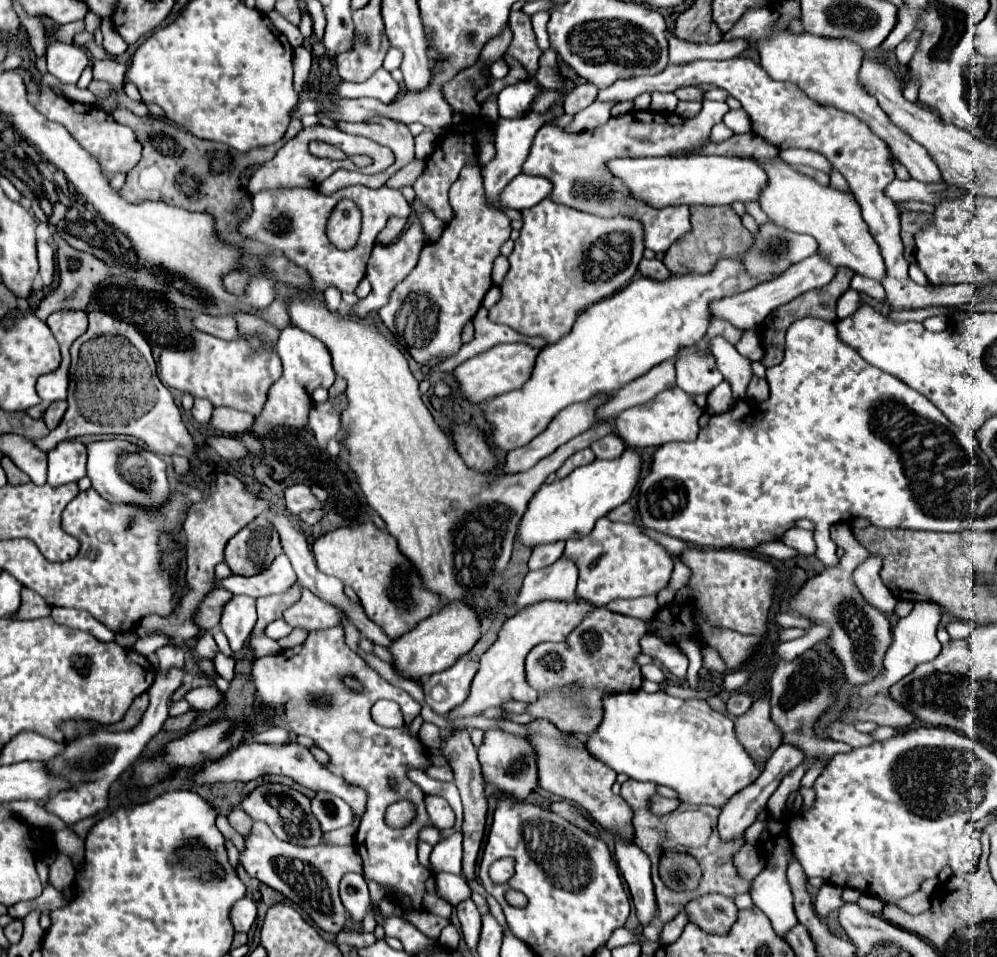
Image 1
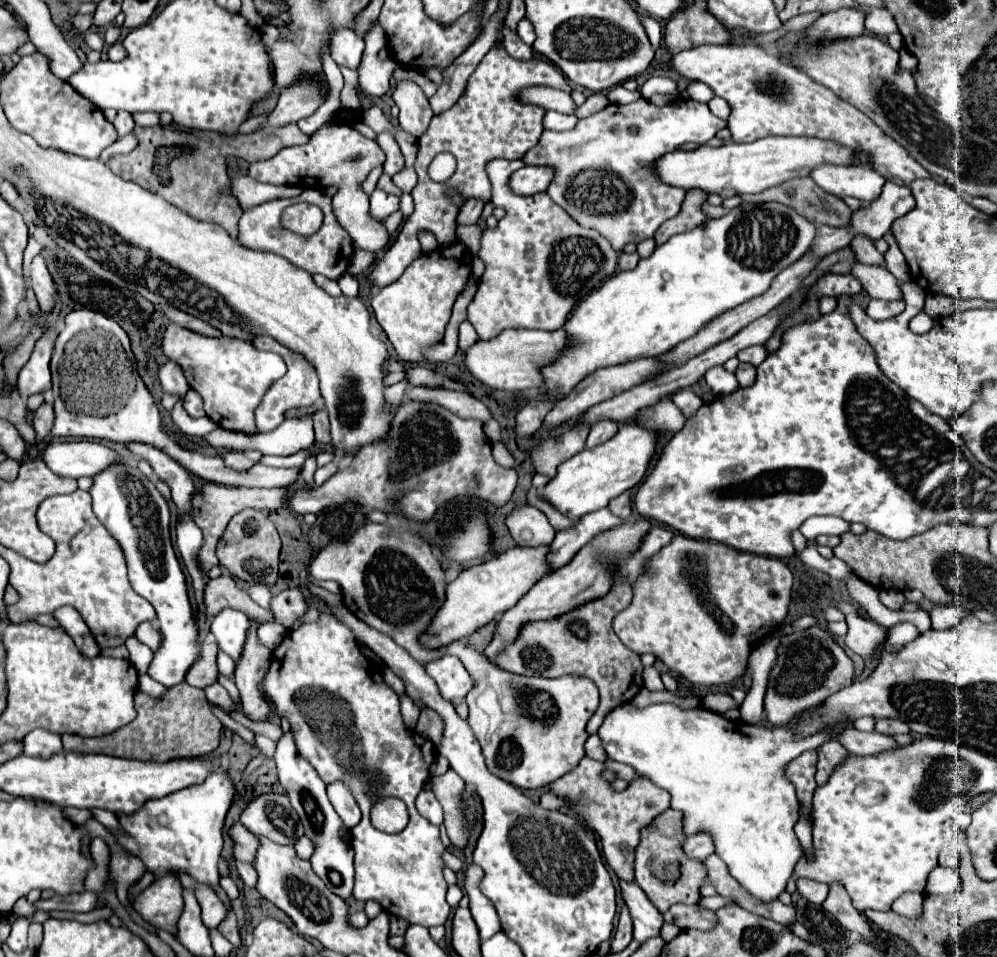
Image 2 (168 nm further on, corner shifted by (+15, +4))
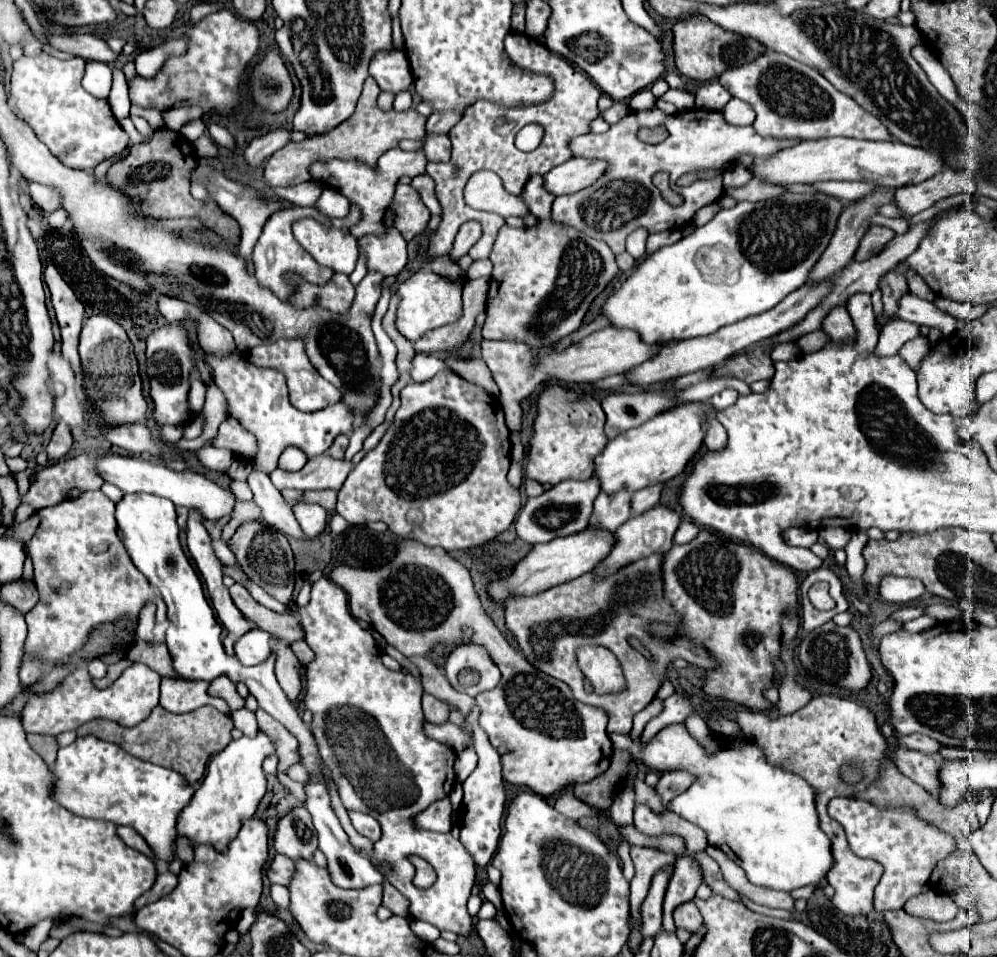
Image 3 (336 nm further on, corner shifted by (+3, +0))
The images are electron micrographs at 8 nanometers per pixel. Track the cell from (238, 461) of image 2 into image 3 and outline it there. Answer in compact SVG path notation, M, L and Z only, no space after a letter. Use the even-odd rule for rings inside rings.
M254 469L248 475L248 485L254 493L254 503L260 507L262 517L268 525L276 527L278 531L282 531L284 535L290 535L294 539L306 539L306 535L300 529L292 509L288 507L288 503L284 503L284 497L272 485L268 473Z

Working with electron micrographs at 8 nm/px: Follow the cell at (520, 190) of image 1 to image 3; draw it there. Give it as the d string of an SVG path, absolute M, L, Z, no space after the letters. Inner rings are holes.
M572 157L570 161L554 167L544 175L544 187L554 195L576 193L584 187L590 187L590 183L596 183L596 179L604 175L606 167L608 163L604 163L602 159Z

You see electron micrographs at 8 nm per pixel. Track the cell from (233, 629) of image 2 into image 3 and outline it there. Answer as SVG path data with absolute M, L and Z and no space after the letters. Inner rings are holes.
M252 629L236 641L236 657L242 665L260 665L270 653L270 635L262 629Z

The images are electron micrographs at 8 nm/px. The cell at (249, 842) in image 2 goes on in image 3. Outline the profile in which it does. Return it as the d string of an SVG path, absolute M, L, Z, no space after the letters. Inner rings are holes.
M276 853L274 859L272 859L272 863L270 863L270 867L268 867L268 871L266 871L266 875L268 875L268 879L272 883L288 887L288 883L292 881L292 871L296 871L294 869L294 861L288 859L286 855Z

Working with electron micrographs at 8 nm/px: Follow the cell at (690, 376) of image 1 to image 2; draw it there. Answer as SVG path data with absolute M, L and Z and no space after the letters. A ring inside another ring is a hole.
M680 389L680 391L674 391L672 393L672 401L682 409L682 413L688 417L692 415L700 405L704 405L704 401L692 391L692 389Z

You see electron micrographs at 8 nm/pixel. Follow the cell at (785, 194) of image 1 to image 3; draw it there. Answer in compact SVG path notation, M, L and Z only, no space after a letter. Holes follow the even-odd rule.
M906 293L906 295L900 299L898 317L900 317L900 319L906 319L906 321L912 321L912 323L916 323L916 325L936 327L936 329L940 329L940 333L942 333L944 337L952 335L954 331L968 329L968 321L956 319L956 317L940 311L934 303L924 301L924 299L918 299L918 297L914 297L912 293Z

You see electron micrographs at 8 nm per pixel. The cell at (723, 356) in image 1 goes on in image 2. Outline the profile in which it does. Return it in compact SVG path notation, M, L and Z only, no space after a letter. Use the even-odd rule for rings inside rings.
M722 365L710 367L708 373L704 375L704 379L706 379L706 383L714 395L728 395L728 393L738 389L738 381L736 381L734 373L726 371Z

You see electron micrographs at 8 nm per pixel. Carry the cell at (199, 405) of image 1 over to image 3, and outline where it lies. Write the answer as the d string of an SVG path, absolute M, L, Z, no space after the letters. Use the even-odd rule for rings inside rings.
M198 413L198 417L184 427L184 439L196 439L200 433L202 433L202 413Z

